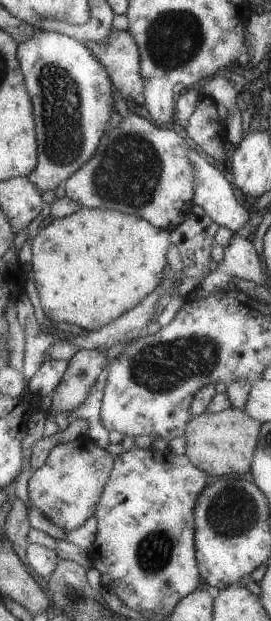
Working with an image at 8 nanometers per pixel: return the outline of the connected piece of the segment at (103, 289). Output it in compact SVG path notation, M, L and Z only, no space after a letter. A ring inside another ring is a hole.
M81 207L68 216L54 219L39 229L31 248L35 285L46 317L54 322L76 324L87 331L104 328L138 306L162 282L170 244L169 231L156 228L142 216Z

